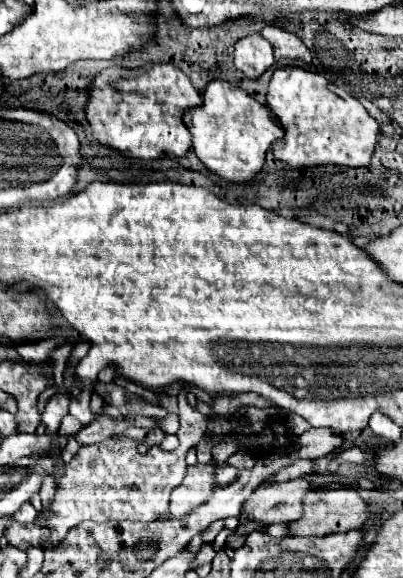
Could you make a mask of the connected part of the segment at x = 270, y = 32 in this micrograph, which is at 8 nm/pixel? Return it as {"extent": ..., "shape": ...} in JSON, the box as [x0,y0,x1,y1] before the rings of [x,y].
{"extent":[261,24,311,64],"shape":[[[267,24],[261,30],[261,34],[263,34],[265,40],[269,40],[269,44],[273,46],[277,58],[285,56],[285,58],[299,58],[307,64],[311,62],[311,52],[307,50],[307,46],[303,44],[303,40],[297,34],[285,30],[277,24]]]}

